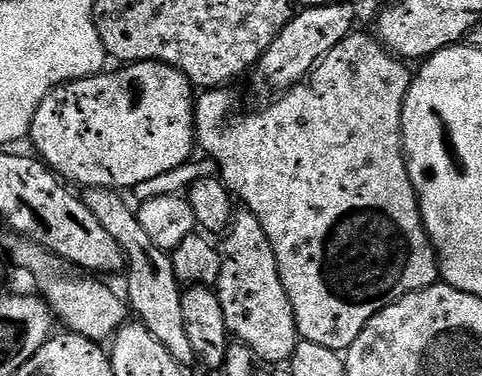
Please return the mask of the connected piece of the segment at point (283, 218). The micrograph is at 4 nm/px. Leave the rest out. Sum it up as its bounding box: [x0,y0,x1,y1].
[195,31,440,354]

